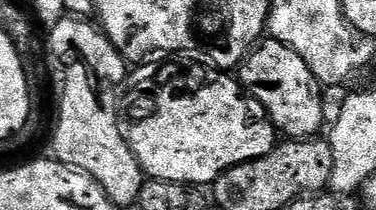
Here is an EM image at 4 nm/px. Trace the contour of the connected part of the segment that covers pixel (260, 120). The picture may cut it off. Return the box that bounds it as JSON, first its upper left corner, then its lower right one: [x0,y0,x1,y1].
[125,77,279,188]

